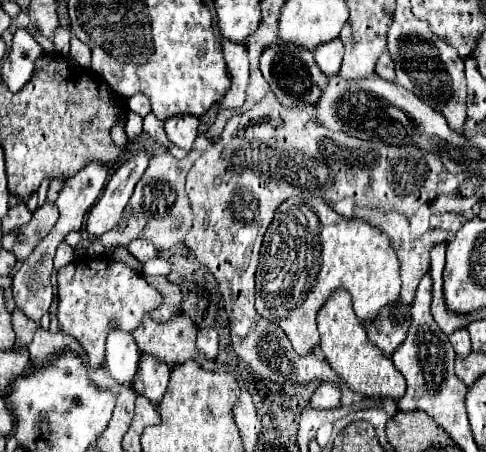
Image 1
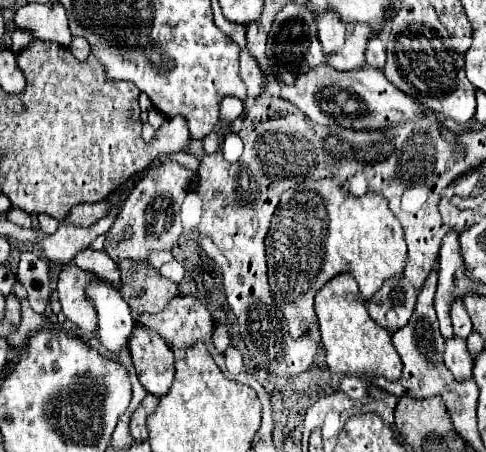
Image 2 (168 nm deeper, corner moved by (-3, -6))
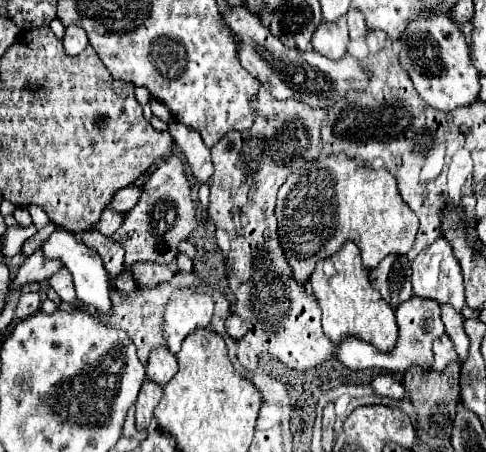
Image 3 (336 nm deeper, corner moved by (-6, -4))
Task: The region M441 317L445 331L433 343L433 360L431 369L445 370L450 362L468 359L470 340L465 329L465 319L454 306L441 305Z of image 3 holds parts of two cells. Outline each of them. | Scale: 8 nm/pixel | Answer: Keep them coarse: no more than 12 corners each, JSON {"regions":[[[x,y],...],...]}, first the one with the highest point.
{"regions":[[[441,305],[445,334],[459,361],[468,359],[465,319],[454,306]],[[442,333],[433,343],[431,369],[445,370],[459,361],[450,336]]]}

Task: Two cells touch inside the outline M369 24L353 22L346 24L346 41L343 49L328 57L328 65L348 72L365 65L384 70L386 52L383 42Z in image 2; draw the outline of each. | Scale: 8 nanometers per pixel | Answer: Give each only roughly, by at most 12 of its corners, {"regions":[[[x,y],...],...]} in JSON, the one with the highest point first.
{"regions":[[[346,24],[343,49],[328,65],[348,72],[364,68],[367,45],[378,38],[369,24]],[[379,37],[371,40],[365,54],[367,65],[384,70],[387,59]]]}

